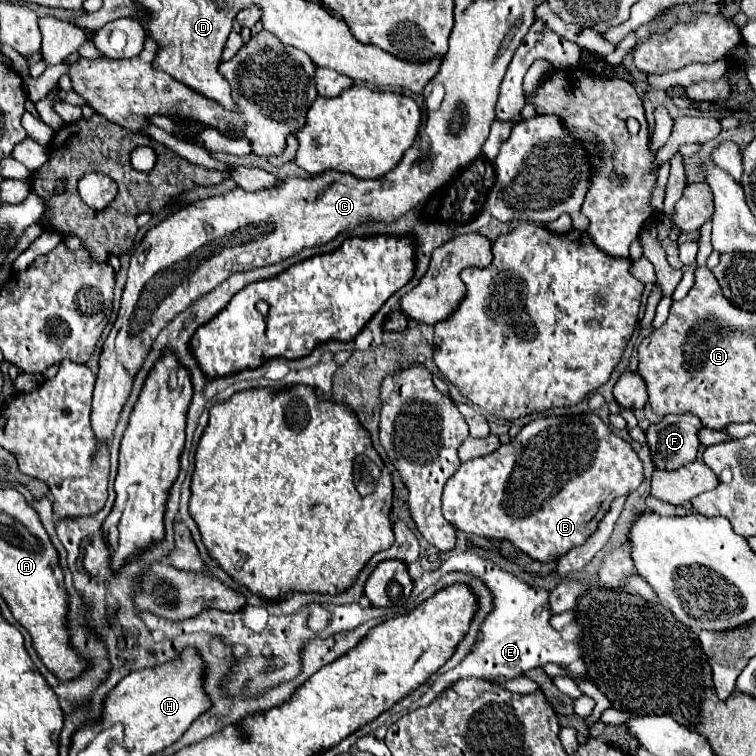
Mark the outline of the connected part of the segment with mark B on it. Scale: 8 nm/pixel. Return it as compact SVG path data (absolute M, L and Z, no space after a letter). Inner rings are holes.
M594 412L586 414L586 416L558 416L558 418L536 418L532 420L530 424L526 424L514 438L510 444L502 444L496 452L488 454L488 456L482 456L482 458L474 458L470 462L464 462L458 472L446 482L444 486L444 494L442 494L442 514L444 518L460 528L462 532L468 532L468 534L478 534L478 536L484 536L484 538L504 538L504 540L510 540L516 548L520 548L522 552L526 552L530 558L538 560L538 562L552 562L552 560L558 560L562 558L566 552L570 552L572 548L578 548L582 544L586 544L586 540L596 532L598 528L598 518L602 520L604 514L608 512L610 504L614 498L620 498L620 496L628 496L632 494L644 480L644 466L642 466L642 460L638 458L638 454L634 452L634 448L618 438L608 424L604 424Z

